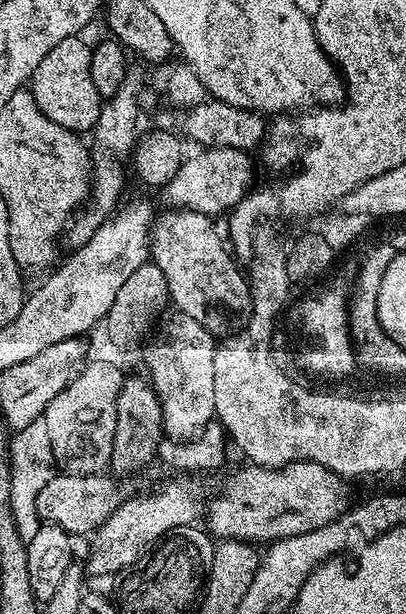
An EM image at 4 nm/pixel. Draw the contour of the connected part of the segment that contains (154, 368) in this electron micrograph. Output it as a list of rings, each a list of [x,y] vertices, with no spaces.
[[[178,313],[169,315],[158,324],[157,330],[150,336],[149,342],[142,348],[142,351],[144,350],[143,363],[147,366],[146,378],[160,401],[163,414],[162,434],[174,441],[182,441],[194,438],[208,422],[215,419],[213,357],[217,339],[216,336],[208,333],[205,325],[193,321],[193,317],[185,317]]]

